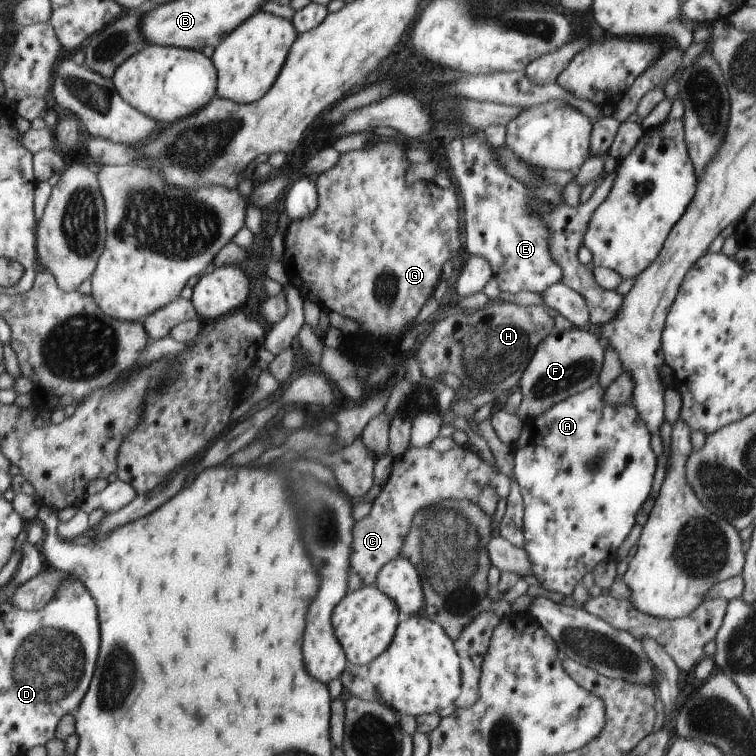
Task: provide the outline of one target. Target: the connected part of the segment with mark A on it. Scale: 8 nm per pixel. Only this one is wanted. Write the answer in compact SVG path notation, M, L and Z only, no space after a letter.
M599 383L590 386L588 390L579 392L578 394L569 396L566 400L558 402L550 410L546 410L544 414L538 416L536 419L529 419L525 423L525 428L520 443L513 446L513 455L515 462L515 477L519 484L520 492L524 504L523 516L523 536L525 538L525 545L523 548L530 558L534 576L539 580L541 586L546 590L554 590L560 592L564 596L572 595L576 584L584 578L588 572L594 570L594 566L598 566L600 562L615 559L618 548L626 540L626 536L630 534L630 530L636 524L636 514L642 507L642 504L650 496L650 492L658 486L658 479L654 476L657 466L657 457L650 448L650 440L653 435L648 430L646 422L640 418L640 414L630 402L625 404L606 404L606 402L599 403L606 396L606 388L602 388Z

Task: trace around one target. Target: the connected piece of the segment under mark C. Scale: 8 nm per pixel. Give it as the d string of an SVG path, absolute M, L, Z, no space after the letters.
M431 445L424 448L409 447L394 462L392 474L384 484L368 516L364 516L354 524L347 592L374 585L382 566L400 555L412 526L412 518L420 510L450 498L476 502L486 486L494 486L499 498L506 499L510 494L510 485L511 480L506 475L496 472L492 464L481 460L478 454L472 452L466 445L446 452L438 452Z

